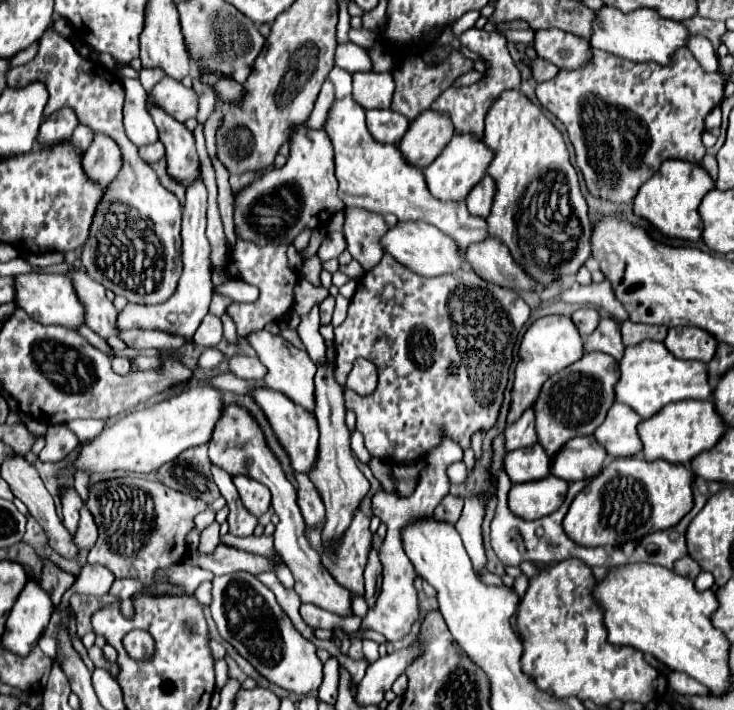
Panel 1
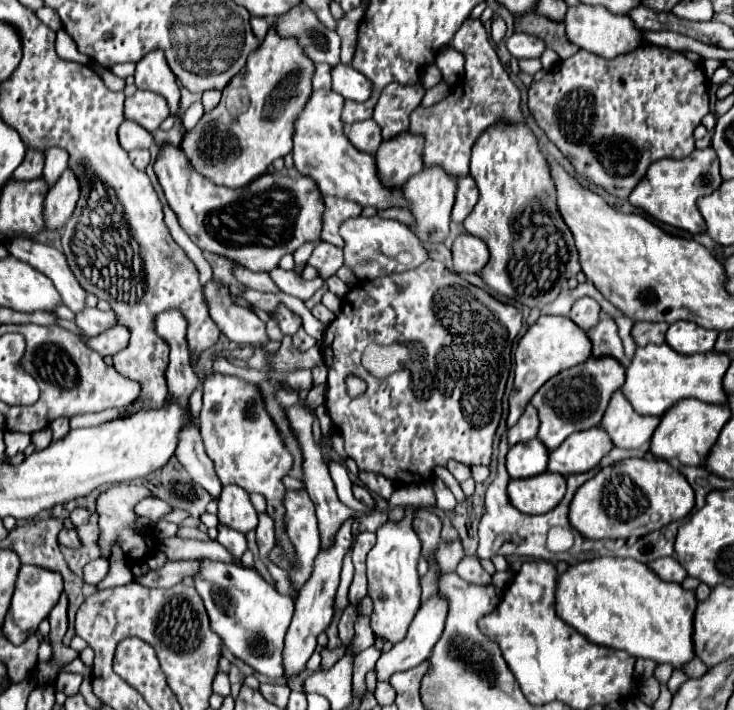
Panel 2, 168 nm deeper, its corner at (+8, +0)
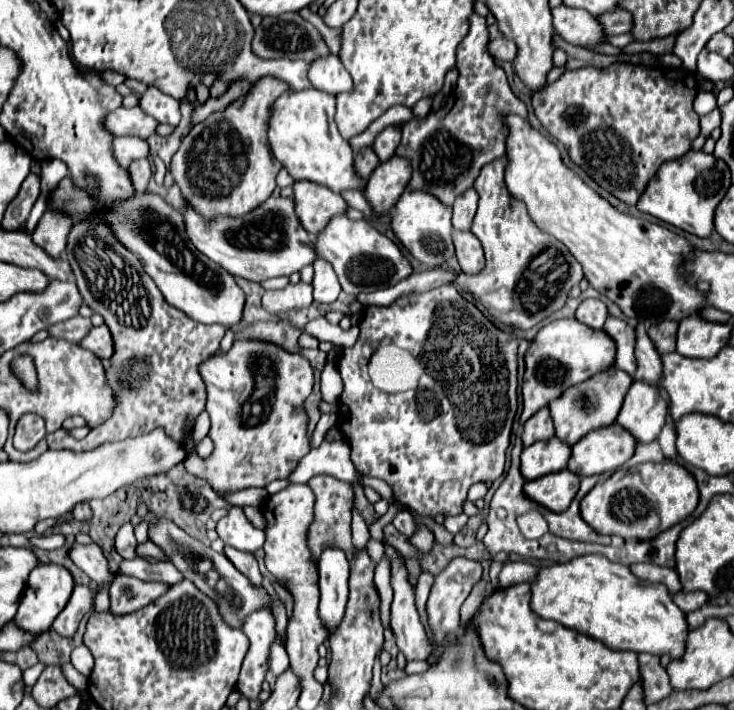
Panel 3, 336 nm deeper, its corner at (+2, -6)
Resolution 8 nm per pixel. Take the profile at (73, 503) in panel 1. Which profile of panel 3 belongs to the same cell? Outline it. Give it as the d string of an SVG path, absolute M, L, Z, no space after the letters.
M75 544L71 548L69 556L99 586L111 586L111 582L115 580L115 574L109 572L107 560L105 560L105 556L97 544L89 544L89 546Z

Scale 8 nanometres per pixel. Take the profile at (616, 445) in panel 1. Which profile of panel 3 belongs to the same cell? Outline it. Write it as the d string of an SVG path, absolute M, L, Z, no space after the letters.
M635 380L625 396L617 422L627 428L641 444L655 440L665 426L667 400L653 384Z

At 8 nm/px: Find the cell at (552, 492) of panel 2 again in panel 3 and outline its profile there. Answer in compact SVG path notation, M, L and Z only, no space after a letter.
M561 470L525 482L523 490L531 500L543 504L545 508L551 508L553 512L565 512L579 490L579 482L581 478L577 474Z

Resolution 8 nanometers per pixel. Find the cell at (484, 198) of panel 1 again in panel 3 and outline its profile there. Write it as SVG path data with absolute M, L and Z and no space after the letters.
M469 188L453 204L453 228L455 230L469 230L475 210L477 210L477 192L473 188Z

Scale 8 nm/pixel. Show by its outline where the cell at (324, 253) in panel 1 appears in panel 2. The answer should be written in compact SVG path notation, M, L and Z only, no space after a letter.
M321 242L321 244L315 246L315 250L313 250L307 264L315 266L319 270L319 274L321 274L321 278L329 278L343 264L343 250L329 244L329 242Z

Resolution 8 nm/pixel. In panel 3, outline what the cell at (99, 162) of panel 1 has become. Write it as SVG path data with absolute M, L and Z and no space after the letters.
M45 212L41 216L37 228L33 230L31 238L53 260L59 260L65 252L65 244L67 244L67 236L69 236L71 226L73 224L67 220L67 216L59 216L57 212Z

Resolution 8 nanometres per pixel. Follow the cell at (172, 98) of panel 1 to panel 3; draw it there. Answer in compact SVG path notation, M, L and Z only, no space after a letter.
M139 106L117 108L109 112L101 120L101 124L111 136L139 136L139 138L149 138L157 126L155 120L151 120L149 116L143 116L143 110Z

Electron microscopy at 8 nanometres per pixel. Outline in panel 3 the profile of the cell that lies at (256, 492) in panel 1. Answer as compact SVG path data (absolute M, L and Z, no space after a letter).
M233 506L229 514L217 522L217 534L225 546L233 546L241 552L251 552L251 554L263 548L265 542L265 532L251 526L239 506Z

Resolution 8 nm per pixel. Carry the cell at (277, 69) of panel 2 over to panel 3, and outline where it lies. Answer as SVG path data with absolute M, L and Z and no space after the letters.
M263 78L255 82L255 88L243 98L231 104L227 112L215 112L203 124L197 124L189 130L189 134L181 140L177 154L171 160L171 176L175 184L181 188L181 196L189 208L193 208L205 220L215 220L217 216L245 216L259 208L275 190L275 176L281 170L281 164L271 156L271 148L267 148L267 114L269 106L277 100L279 94L287 90L287 84L273 78Z

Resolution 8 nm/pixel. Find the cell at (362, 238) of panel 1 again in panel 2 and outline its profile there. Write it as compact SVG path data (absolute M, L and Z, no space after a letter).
M329 196L323 198L325 198L325 226L321 232L321 240L343 248L345 240L339 236L339 228L345 220L361 216L363 208L357 206L355 202L345 202L343 198L329 198Z

